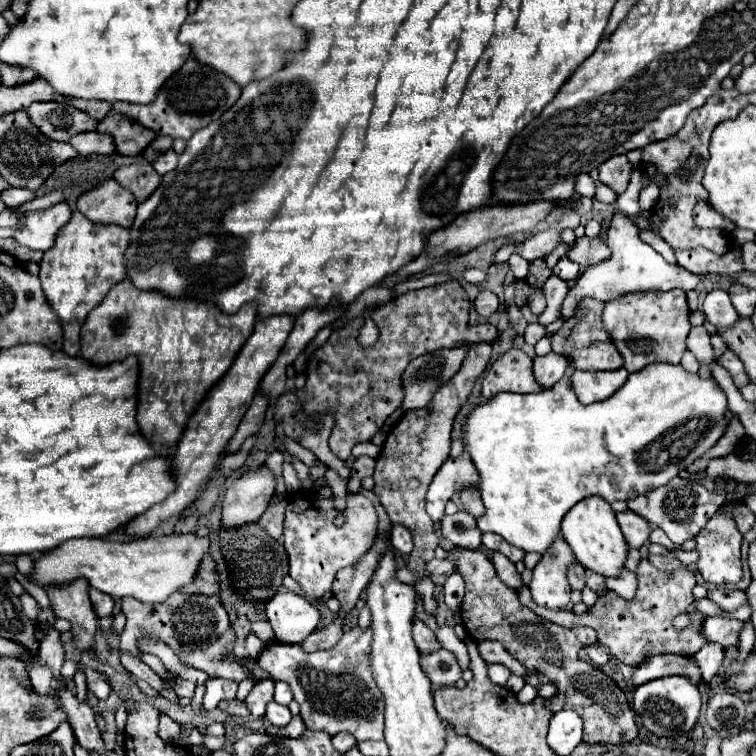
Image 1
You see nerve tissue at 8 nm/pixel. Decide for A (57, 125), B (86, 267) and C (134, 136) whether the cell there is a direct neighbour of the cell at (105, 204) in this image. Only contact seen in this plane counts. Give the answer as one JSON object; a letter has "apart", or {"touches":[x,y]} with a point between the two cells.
{"A":"apart","B":{"touches":[100,224]},"C":"apart"}

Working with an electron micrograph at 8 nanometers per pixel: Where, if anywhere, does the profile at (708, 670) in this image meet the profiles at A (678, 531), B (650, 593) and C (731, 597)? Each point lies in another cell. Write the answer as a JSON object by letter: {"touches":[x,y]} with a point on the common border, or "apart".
{"A":"apart","B":{"touches":[699,649]},"C":"apart"}

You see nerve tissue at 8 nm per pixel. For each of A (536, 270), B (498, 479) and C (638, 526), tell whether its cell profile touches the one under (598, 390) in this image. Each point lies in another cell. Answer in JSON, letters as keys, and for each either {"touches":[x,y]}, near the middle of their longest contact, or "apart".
{"A":"apart","B":{"touches":[594,401]},"C":"apart"}

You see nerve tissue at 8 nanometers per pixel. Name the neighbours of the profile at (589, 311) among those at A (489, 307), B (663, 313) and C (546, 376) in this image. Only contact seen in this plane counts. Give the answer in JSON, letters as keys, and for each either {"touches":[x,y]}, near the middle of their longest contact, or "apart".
{"A":"apart","B":{"touches":[610,337]},"C":{"touches":[561,354]}}

